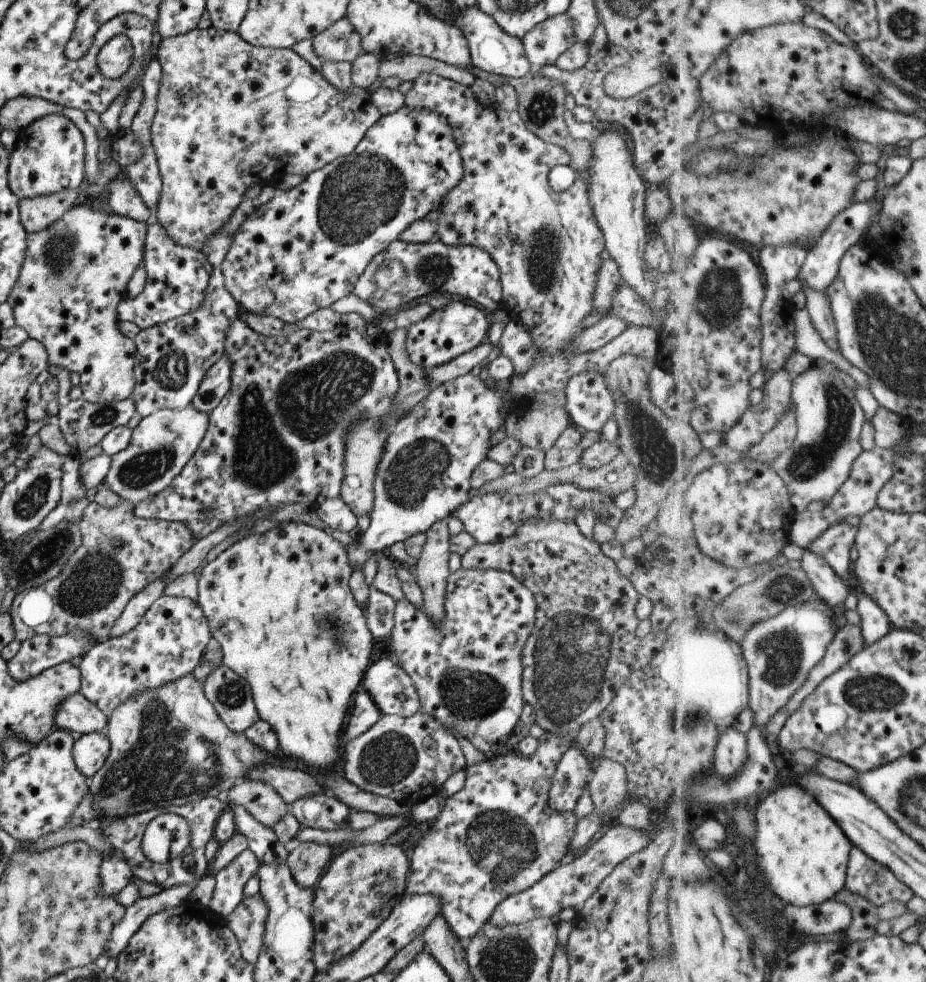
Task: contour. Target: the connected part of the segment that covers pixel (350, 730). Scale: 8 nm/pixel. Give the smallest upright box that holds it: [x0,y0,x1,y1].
[341,688,381,742]

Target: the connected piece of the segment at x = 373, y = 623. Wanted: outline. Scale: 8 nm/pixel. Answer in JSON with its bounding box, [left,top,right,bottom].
[363,588,396,638]

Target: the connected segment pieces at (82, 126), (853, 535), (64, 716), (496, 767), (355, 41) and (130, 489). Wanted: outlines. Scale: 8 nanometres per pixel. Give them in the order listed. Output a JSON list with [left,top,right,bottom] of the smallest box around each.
[[60,107,119,195],[808,522,859,588],[53,692,107,733],[405,731,577,939],[312,15,363,63],[104,404,207,504]]

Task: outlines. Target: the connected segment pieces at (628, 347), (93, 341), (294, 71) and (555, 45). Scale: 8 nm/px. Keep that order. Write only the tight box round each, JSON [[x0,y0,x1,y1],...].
[[404,73,659,402],[4,204,149,403],[150,26,381,251],[520,13,577,69]]

